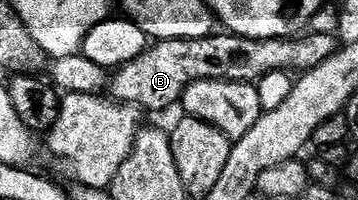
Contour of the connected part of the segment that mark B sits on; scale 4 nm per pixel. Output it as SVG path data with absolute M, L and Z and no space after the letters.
M215 32L209 38L163 38L155 41L145 53L127 66L121 67L108 86L109 97L120 103L131 103L143 109L166 110L169 106L178 106L185 96L186 89L197 82L247 82L258 84L270 73L305 72L324 64L328 56L340 49L337 33L303 33L293 38L241 38L238 34Z

